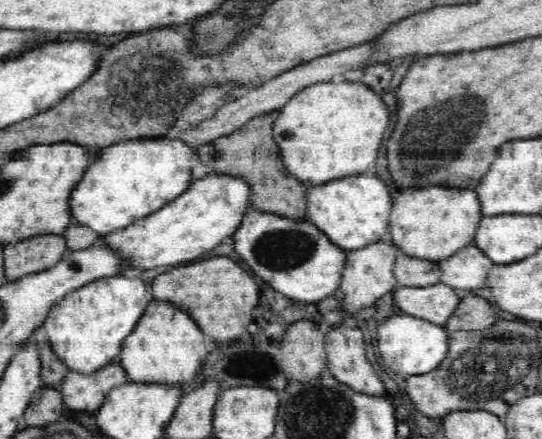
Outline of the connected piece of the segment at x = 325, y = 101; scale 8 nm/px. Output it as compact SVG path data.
M335 79L296 93L280 110L272 134L286 173L313 186L363 173L375 165L387 125L389 109L372 88L361 82Z

